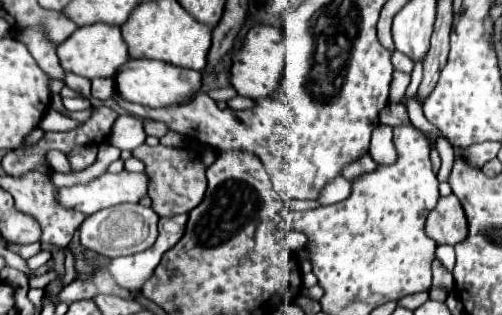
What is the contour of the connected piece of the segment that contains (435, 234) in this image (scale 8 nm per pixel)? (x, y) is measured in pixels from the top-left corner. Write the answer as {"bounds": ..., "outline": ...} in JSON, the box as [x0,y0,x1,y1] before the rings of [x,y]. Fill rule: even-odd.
{"bounds":[425,194,467,244],"outline":[[[455,194],[441,196],[437,206],[429,212],[425,222],[425,232],[437,244],[451,244],[465,240],[467,236],[467,218],[461,208],[461,202]]]}

